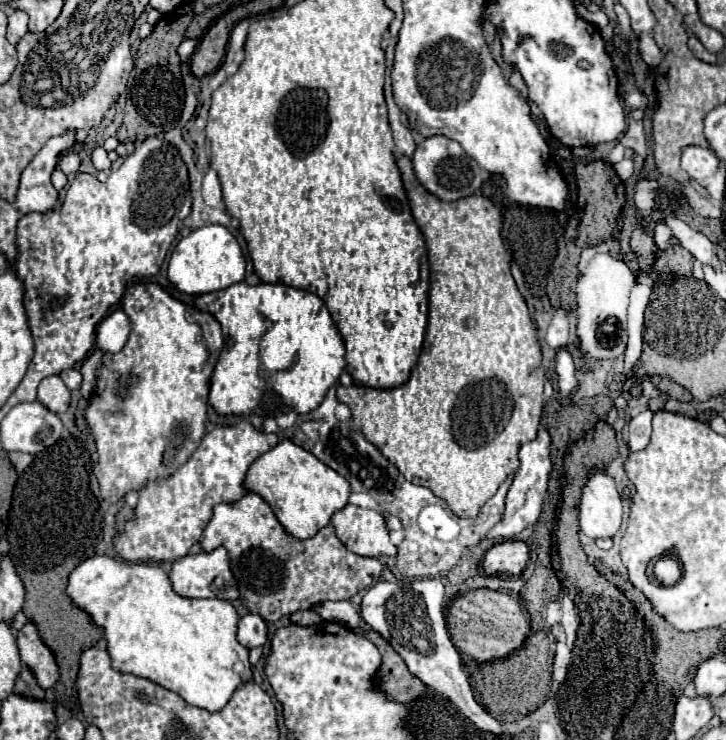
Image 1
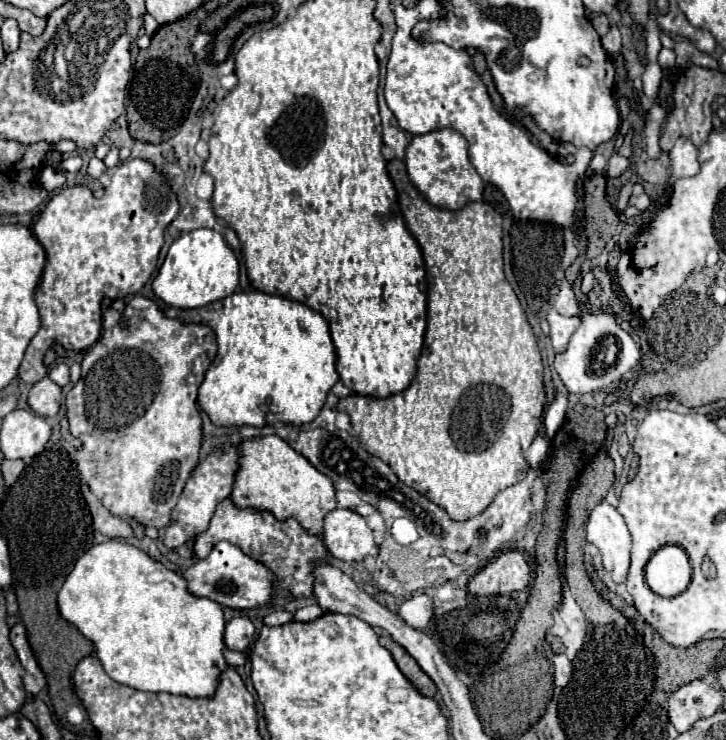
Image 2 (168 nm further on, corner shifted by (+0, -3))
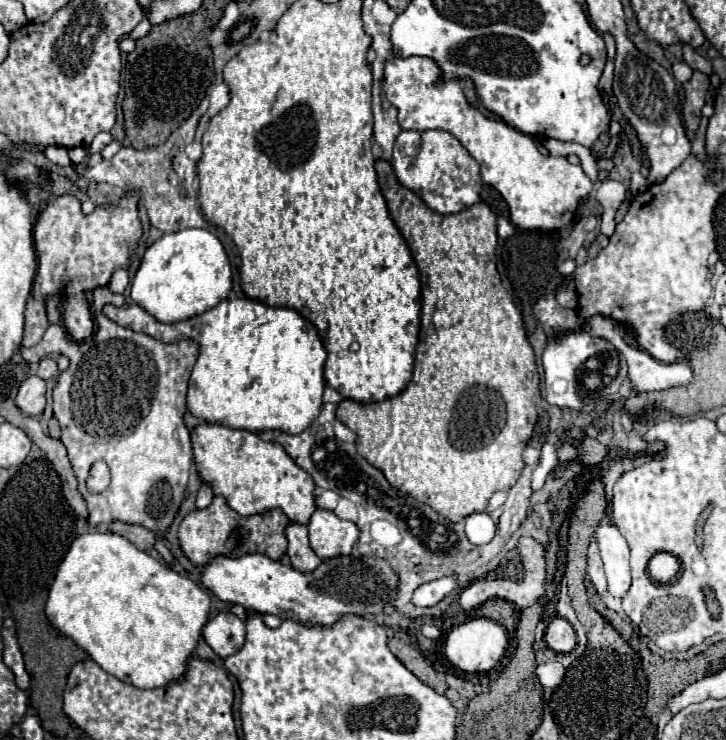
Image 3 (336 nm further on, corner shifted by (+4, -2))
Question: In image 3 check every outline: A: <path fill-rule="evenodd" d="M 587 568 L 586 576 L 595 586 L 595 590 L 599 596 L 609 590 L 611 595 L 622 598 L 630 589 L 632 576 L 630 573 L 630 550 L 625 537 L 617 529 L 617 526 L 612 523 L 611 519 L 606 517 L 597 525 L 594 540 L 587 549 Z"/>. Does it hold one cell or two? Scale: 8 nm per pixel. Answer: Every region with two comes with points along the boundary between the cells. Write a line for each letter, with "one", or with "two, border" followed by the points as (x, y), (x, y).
A: two, border (593, 540), (598, 548), (608, 589)

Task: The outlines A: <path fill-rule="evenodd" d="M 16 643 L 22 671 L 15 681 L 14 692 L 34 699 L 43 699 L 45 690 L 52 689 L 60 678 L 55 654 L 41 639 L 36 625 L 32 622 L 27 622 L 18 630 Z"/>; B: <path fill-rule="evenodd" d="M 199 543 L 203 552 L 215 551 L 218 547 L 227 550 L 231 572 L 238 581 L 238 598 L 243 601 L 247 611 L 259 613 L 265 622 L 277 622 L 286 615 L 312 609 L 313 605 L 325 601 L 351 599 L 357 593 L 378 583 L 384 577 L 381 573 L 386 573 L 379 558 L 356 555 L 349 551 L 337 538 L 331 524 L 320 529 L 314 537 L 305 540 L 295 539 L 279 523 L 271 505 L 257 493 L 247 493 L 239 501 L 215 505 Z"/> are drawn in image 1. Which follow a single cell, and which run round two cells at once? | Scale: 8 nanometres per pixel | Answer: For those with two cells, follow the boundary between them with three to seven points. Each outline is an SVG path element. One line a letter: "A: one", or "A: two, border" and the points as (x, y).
A: two, border (22, 664), (24, 663), (32, 671), (36, 682), (44, 690)
B: one

